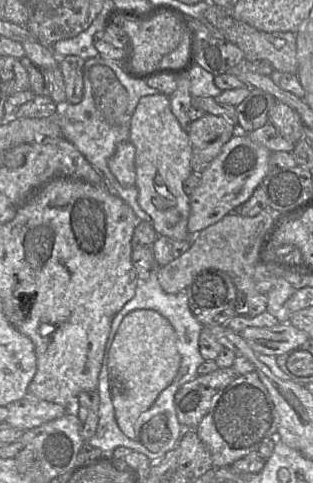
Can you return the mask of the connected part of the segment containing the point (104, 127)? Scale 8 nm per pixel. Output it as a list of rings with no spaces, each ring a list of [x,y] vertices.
[[[83,68],[84,96],[79,104],[66,103],[54,118],[59,124],[63,137],[71,142],[105,180],[105,187],[114,195],[120,197],[134,211],[139,220],[146,221],[147,213],[138,203],[138,189],[136,186],[123,187],[109,169],[108,161],[120,143],[130,141],[130,126],[111,125],[102,119],[96,109],[92,97],[92,84],[87,75],[87,68]]]

